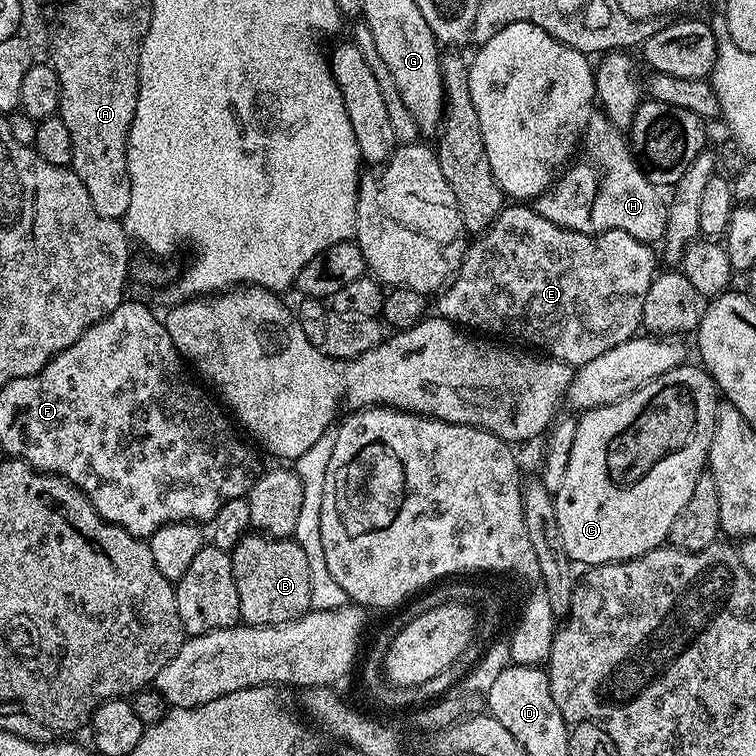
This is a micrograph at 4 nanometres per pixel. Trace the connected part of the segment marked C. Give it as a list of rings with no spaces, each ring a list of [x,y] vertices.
[[[681,363],[618,402],[579,413],[570,462],[566,462],[562,486],[554,494],[562,546],[566,546],[566,554],[577,565],[616,566],[667,541],[670,526],[674,526],[678,510],[686,506],[694,482],[705,475],[710,442],[714,438],[718,389],[703,367],[695,367]]]

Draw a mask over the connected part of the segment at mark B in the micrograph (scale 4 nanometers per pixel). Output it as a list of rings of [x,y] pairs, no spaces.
[[[247,534],[230,550],[230,555],[234,586],[238,586],[240,619],[245,625],[280,625],[296,620],[310,611],[310,565],[296,539]]]

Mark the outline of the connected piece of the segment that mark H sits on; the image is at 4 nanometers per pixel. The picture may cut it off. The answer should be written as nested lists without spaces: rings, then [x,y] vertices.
[[[596,110],[584,127],[582,147],[578,155],[567,165],[566,171],[551,188],[535,197],[534,207],[538,214],[542,214],[542,218],[575,232],[595,234],[610,230],[626,230],[643,244],[655,245],[663,241],[668,213],[665,197],[660,197],[660,192],[661,189],[644,175],[644,170],[640,167],[625,133],[616,128],[614,122],[610,122],[610,118],[605,116],[603,111]]]

